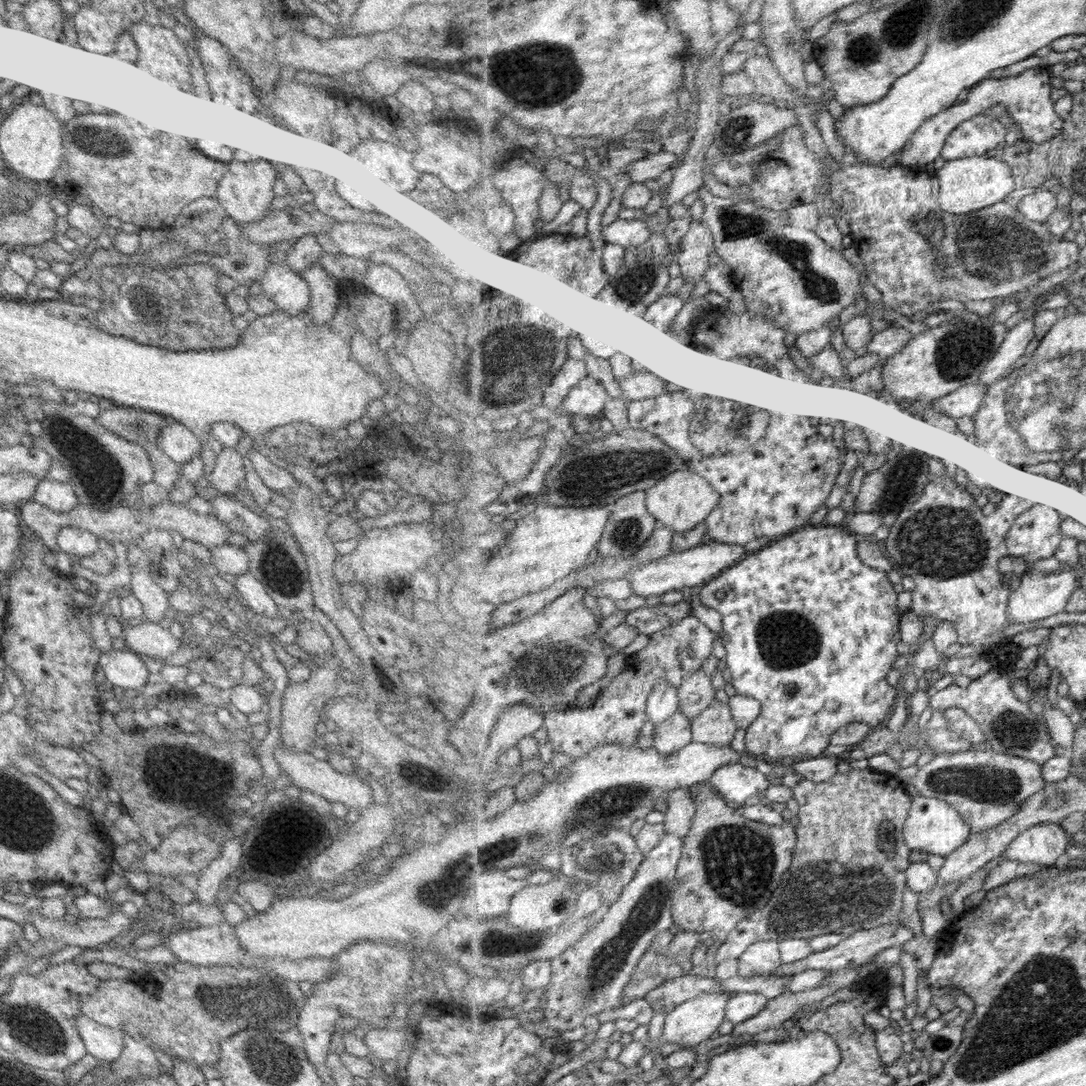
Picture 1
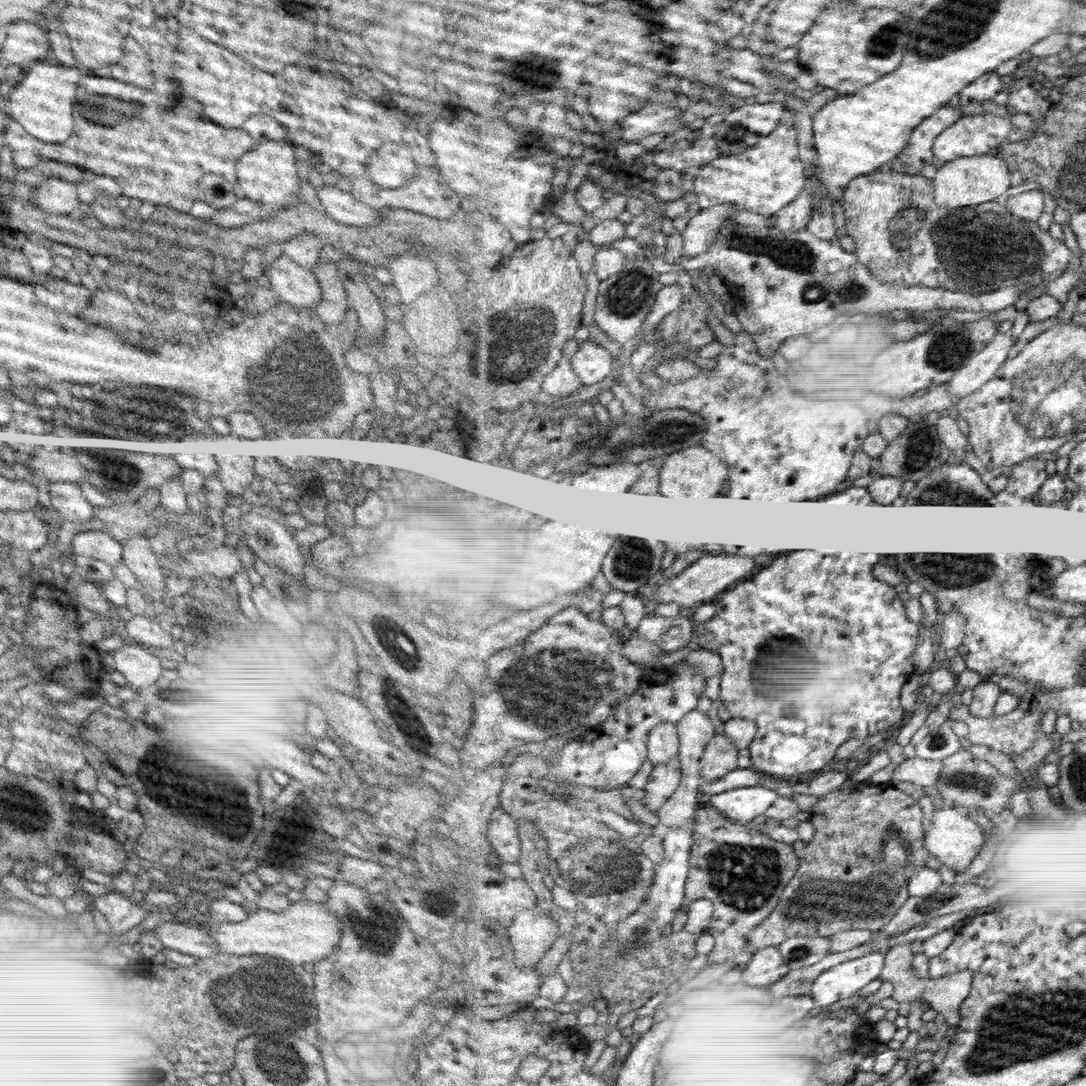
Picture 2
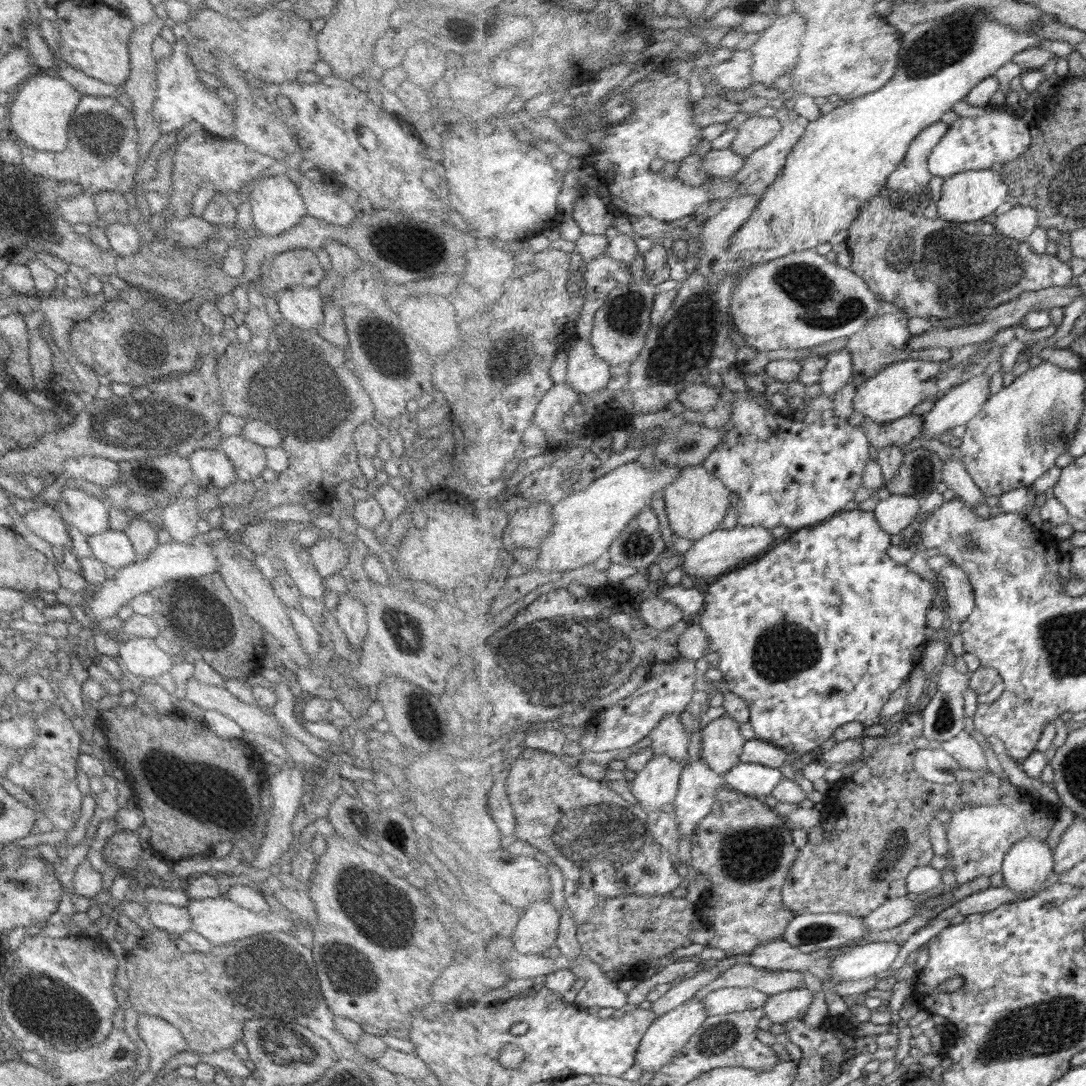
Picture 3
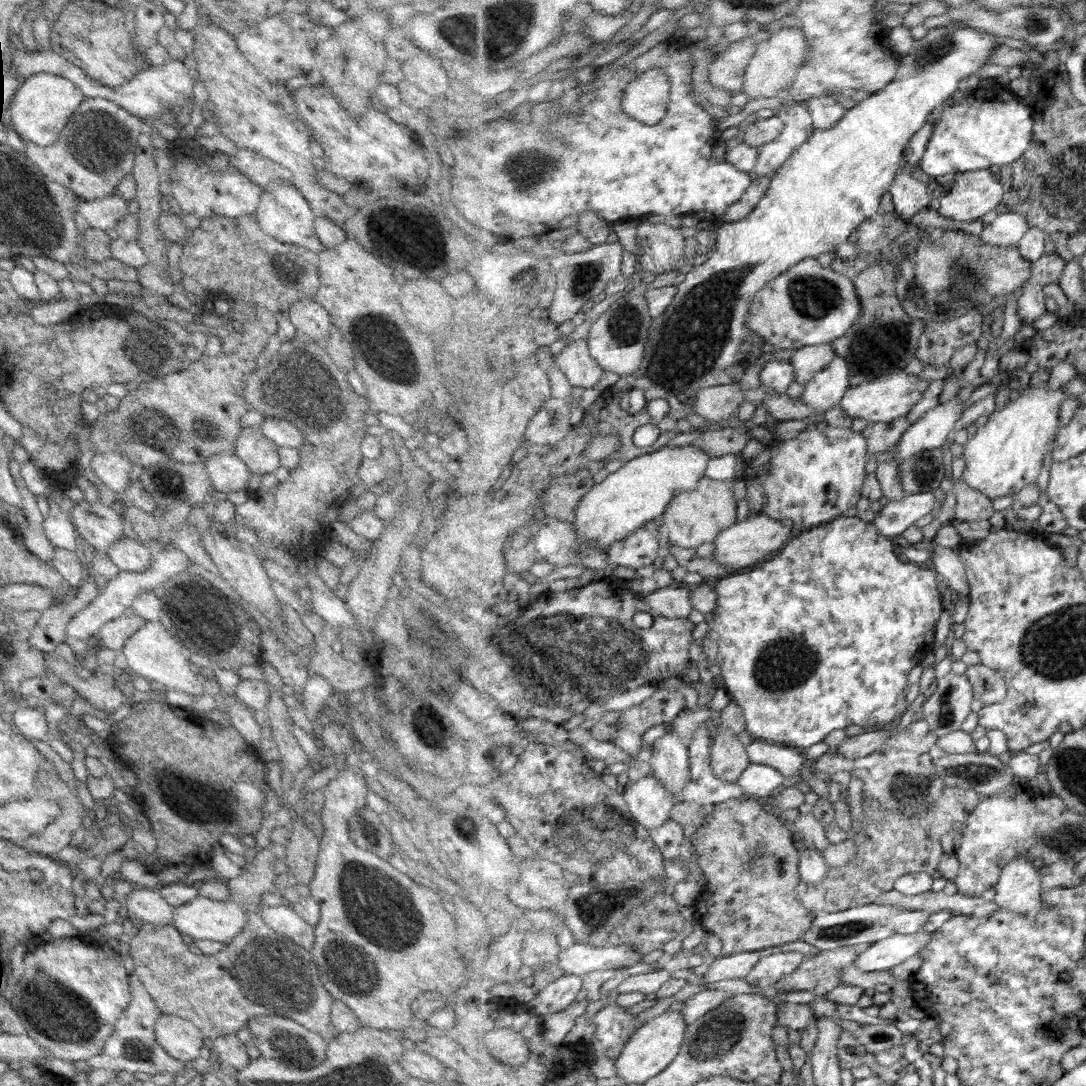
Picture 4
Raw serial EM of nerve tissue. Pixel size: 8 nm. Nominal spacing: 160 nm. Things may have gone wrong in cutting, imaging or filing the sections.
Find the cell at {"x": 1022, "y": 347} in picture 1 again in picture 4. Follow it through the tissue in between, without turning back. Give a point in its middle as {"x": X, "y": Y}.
{"x": 930, "y": 432}

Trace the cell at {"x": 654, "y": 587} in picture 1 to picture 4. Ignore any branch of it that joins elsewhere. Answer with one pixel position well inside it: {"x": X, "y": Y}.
{"x": 759, "y": 540}

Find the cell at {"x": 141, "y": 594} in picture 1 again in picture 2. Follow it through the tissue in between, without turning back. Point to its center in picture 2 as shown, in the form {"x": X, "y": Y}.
{"x": 136, "y": 554}

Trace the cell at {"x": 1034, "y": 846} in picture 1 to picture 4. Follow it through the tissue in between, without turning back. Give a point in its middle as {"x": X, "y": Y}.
{"x": 1020, "y": 890}

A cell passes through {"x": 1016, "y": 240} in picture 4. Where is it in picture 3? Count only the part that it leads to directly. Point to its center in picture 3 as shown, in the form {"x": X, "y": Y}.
{"x": 1018, "y": 223}

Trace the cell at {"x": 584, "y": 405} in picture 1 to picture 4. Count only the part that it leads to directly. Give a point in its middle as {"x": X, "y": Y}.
{"x": 575, "y": 360}

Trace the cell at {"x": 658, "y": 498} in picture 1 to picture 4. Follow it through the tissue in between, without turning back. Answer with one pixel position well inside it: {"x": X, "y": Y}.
{"x": 695, "y": 518}

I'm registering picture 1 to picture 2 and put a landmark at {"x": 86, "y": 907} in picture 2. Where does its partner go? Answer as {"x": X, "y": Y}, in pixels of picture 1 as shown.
{"x": 79, "y": 910}

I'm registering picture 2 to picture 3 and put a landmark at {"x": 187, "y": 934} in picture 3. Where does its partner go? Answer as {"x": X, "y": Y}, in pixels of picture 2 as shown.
{"x": 185, "y": 952}

